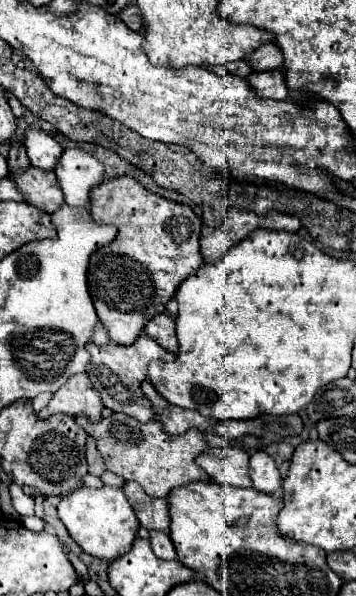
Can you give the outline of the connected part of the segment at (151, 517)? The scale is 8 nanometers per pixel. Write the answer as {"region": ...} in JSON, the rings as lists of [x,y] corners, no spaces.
{"region":[[[126,481],[122,491],[124,491],[126,499],[130,501],[130,505],[132,505],[142,527],[146,527],[148,531],[158,529],[158,531],[168,533],[170,519],[168,519],[168,501],[166,499],[148,497],[142,491],[142,487],[134,481]]]}

